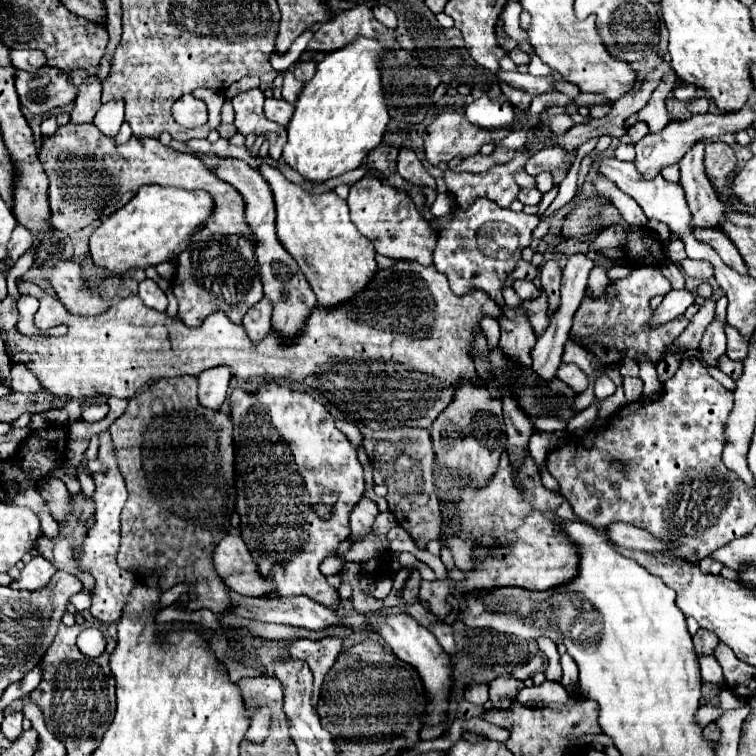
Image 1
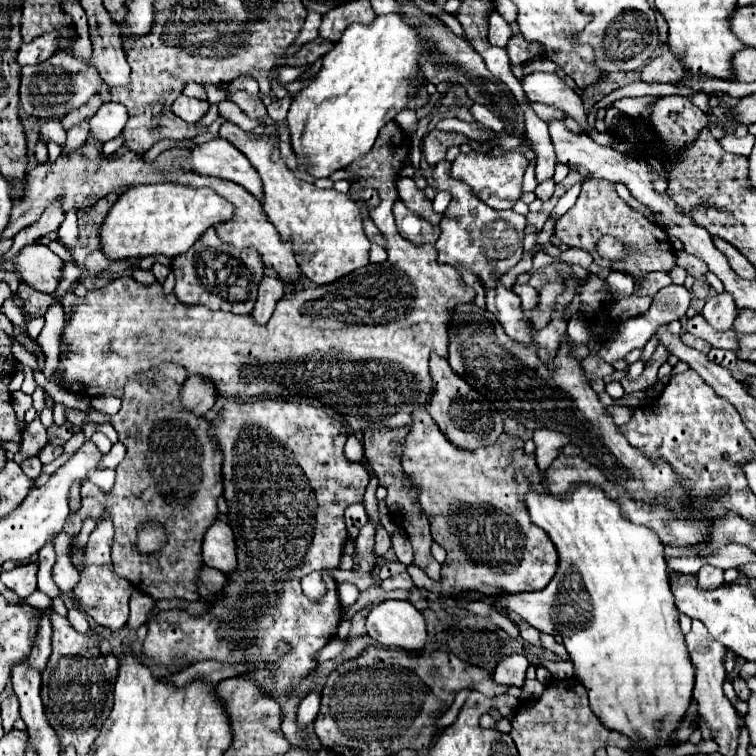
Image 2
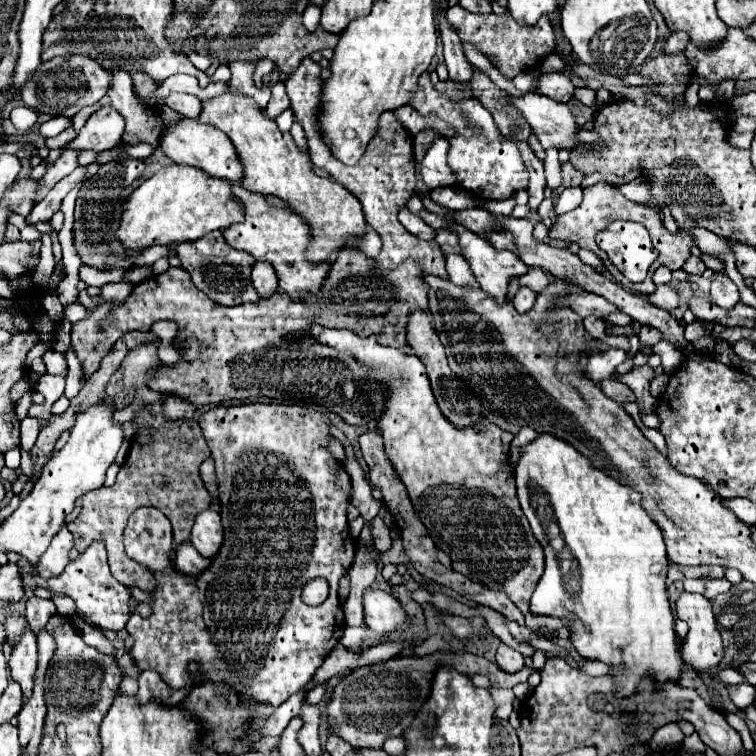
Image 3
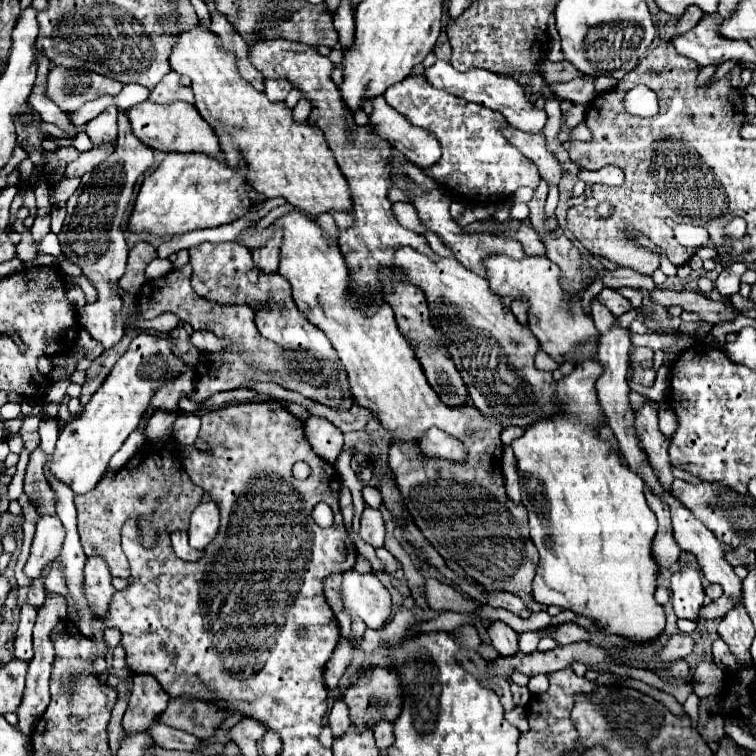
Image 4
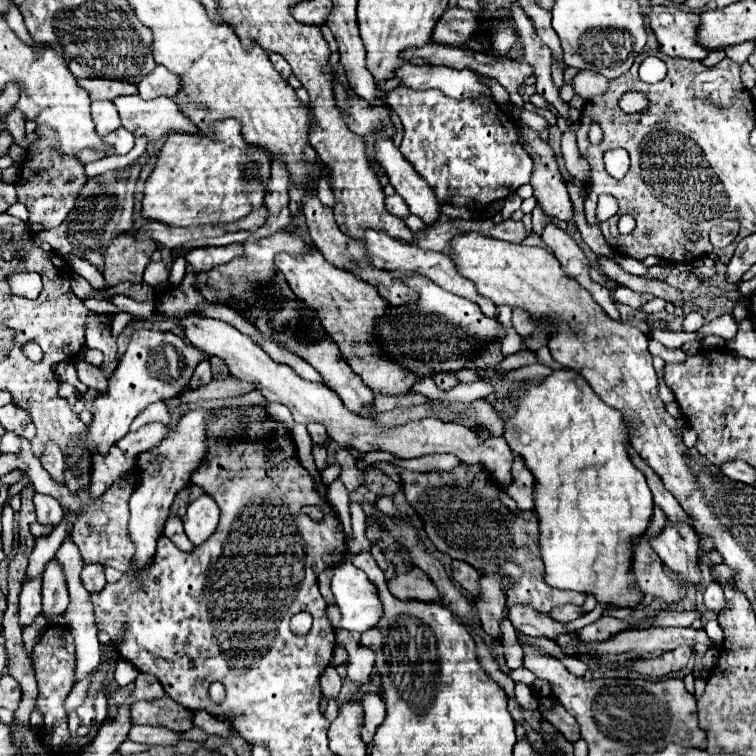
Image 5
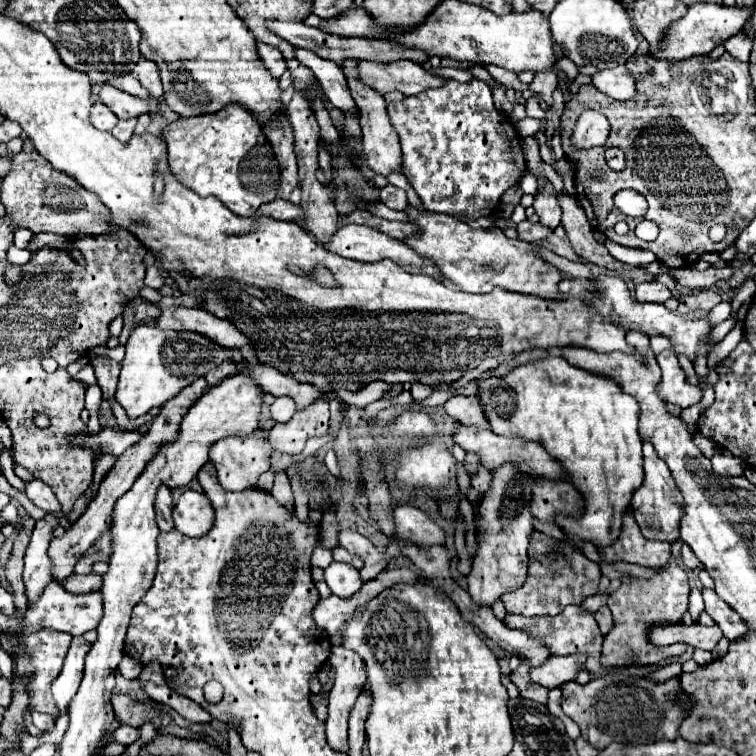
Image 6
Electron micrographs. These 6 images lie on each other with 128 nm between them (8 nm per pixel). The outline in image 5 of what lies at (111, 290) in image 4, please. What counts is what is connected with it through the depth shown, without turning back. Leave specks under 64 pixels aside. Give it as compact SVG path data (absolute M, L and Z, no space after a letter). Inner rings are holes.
M132 164L132 180L126 182L116 180L114 172L88 178L88 184L84 186L84 196L76 200L76 212L72 212L72 216L68 216L68 220L64 220L64 224L56 226L54 230L36 232L34 236L48 242L60 256L76 254L100 268L100 256L104 254L104 248L108 248L108 240L112 240L116 232L132 230L132 198L138 174L140 168ZM88 320L86 328L86 346L96 348L104 354L104 362L100 364L100 370L106 378L112 376L112 372L118 366L118 354L116 354L116 338L112 338L110 328L106 324L100 324L100 320Z

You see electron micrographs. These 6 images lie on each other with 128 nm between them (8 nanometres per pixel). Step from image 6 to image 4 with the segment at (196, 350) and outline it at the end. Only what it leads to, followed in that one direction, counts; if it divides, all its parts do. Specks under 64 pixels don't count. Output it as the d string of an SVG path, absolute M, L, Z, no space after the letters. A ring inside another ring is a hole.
M140 332L116 362L104 384L90 398L82 416L72 424L66 424L58 436L56 456L52 458L52 474L60 476L74 494L84 494L96 486L104 476L110 458L120 450L128 434L140 424L144 410L158 388L172 382L184 372L186 362L174 354L174 338L170 334L148 334Z

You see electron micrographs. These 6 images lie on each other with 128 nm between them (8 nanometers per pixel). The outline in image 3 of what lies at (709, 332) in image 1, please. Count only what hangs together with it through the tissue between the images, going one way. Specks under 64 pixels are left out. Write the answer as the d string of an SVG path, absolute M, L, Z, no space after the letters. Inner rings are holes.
M716 274L712 280L712 290L710 290L710 300L722 308L732 308L740 300L736 284L726 276L726 274Z

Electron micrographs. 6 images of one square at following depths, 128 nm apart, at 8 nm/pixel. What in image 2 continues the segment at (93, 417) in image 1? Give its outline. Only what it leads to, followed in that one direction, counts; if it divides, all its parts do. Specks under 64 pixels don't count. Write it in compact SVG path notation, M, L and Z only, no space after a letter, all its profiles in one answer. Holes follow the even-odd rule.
M40 370L34 372L34 382L36 382L38 386L42 386L42 388L50 394L50 398L52 398L54 402L60 402L60 404L64 404L64 406L68 406L68 408L80 408L80 410L84 410L84 412L90 412L90 410L92 410L90 406L86 408L86 404L82 402L80 396L76 396L76 394L64 390L64 388L56 388L50 380L44 378L44 374L42 374Z

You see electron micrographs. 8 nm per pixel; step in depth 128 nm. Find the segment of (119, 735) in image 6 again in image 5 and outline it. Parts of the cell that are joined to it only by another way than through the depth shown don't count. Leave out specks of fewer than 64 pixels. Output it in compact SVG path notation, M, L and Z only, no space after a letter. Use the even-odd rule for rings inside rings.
M132 726L128 732L128 740L138 744L176 744L178 732L168 728L152 728L152 726Z

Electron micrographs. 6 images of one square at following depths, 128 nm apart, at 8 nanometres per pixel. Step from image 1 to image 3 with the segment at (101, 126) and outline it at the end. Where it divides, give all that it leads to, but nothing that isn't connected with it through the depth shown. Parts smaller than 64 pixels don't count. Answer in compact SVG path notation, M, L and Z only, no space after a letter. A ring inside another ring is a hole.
M102 106L86 120L80 134L66 146L72 150L104 152L114 148L122 140L122 132L124 118L112 106Z

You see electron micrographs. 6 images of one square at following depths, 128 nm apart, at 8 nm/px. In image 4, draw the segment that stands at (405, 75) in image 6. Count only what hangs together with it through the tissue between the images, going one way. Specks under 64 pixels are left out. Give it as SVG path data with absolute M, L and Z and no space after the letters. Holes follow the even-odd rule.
M438 60L430 68L426 68L424 78L434 88L440 88L440 90L446 90L450 94L456 94L458 98L464 98L466 102L476 102L476 104L488 106L492 110L498 110L508 120L508 124L512 124L512 126L516 126L516 128L520 128L524 132L538 132L546 124L546 112L538 110L536 106L532 106L532 102L526 98L524 86L520 86L512 76L494 74L494 72L484 70L484 68L470 68L466 72L458 72L456 68L452 68L450 62Z

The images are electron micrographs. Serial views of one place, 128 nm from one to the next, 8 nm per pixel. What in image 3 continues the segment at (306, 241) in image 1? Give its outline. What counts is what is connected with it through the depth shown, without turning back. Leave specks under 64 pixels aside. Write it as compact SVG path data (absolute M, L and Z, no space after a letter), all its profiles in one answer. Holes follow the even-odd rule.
M226 88L224 94L202 102L198 120L216 126L232 140L244 168L244 176L240 180L242 188L260 192L264 196L282 198L290 208L296 208L296 212L300 212L312 224L314 240L312 248L308 248L310 260L334 260L332 254L338 248L352 246L348 236L360 236L366 232L362 206L356 196L350 194L342 184L336 184L336 180L318 176L312 170L310 152L300 150L290 132L282 132L276 120L268 118L250 96Z

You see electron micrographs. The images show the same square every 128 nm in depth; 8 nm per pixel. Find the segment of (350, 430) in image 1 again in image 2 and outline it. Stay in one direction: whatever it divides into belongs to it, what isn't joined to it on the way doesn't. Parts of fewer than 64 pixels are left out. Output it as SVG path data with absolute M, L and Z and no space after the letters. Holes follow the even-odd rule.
M354 434L348 436L346 440L346 446L344 446L344 454L350 462L360 462L364 458L364 450L362 450L362 444L358 442L358 438Z

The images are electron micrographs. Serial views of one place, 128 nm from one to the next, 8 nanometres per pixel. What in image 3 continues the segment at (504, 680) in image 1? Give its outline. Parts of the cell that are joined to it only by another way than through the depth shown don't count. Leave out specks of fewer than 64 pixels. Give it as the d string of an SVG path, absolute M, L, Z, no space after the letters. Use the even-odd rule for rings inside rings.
M500 644L498 652L496 652L496 664L500 668L504 668L506 672L516 672L524 666L524 656L518 650L510 648L508 644Z

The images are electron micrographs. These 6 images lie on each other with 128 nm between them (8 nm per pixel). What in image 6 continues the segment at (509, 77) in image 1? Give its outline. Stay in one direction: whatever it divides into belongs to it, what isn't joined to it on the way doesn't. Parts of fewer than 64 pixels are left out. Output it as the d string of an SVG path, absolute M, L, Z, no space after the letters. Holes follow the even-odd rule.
M626 64L596 72L592 76L592 86L616 100L628 100L636 94L636 78L630 74Z

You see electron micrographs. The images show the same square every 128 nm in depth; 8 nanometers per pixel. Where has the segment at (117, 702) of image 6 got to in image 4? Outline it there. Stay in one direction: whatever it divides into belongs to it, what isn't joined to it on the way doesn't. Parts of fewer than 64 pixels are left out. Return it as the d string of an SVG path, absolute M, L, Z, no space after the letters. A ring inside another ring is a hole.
M172 698L168 708L158 716L158 722L194 734L200 740L210 738L222 720L224 710L220 710L216 704L204 704L188 698Z

